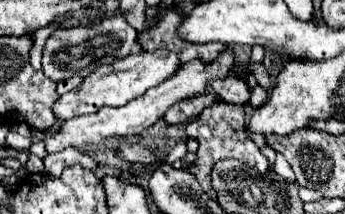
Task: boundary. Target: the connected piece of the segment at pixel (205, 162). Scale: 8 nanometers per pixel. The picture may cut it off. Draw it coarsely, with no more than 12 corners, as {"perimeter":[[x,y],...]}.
{"perimeter":[[223,100],[185,128],[197,140],[189,172],[211,190],[211,166],[237,158],[267,172],[267,158],[245,134],[243,106]]}

